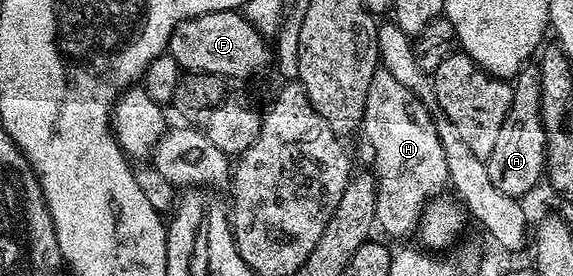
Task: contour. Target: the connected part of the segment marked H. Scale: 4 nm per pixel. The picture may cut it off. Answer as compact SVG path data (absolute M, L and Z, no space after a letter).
M379 68L370 79L370 91L366 95L366 111L362 122L362 134L372 148L371 168L376 174L376 225L384 228L392 237L408 237L420 227L420 217L428 202L439 198L449 184L446 167L446 151L436 130L437 118L420 102L421 98L408 89L386 68Z

